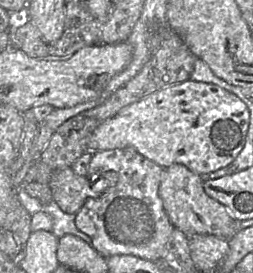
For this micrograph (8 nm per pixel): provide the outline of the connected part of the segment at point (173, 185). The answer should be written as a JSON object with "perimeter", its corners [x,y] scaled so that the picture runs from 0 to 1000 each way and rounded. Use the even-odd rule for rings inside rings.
{"perimeter":[[[680,601],[644,615],[628,714],[672,813],[743,872],[779,857],[826,857],[909,879],[937,846],[937,810],[917,799],[885,751],[814,711],[802,667],[798,645],[719,601]]]}

